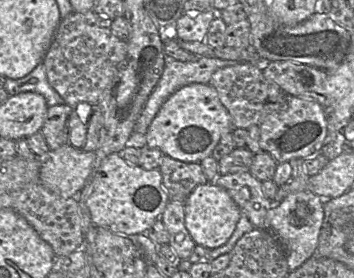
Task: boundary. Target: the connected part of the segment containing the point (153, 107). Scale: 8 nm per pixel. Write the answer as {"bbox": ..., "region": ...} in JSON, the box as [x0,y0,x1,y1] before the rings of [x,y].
{"bbox":[133,55,238,135],"region":[[[165,55],[163,73],[135,123],[133,133],[146,135],[160,107],[175,91],[191,83],[209,84],[215,71],[238,63],[216,57],[198,57],[195,61],[185,62]]]}

